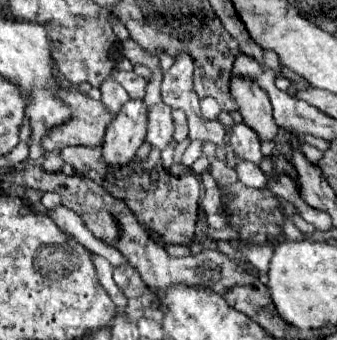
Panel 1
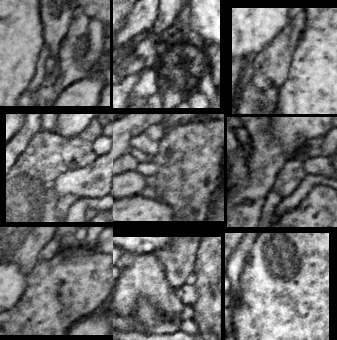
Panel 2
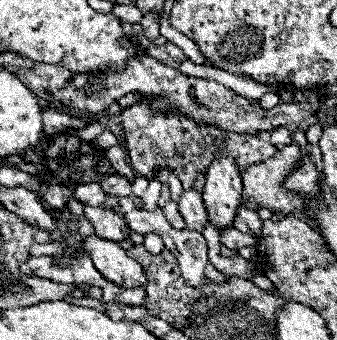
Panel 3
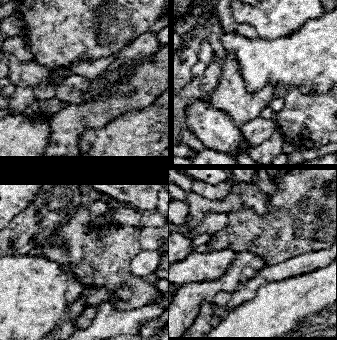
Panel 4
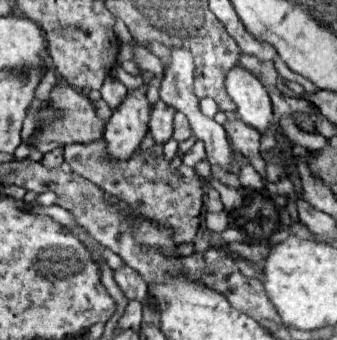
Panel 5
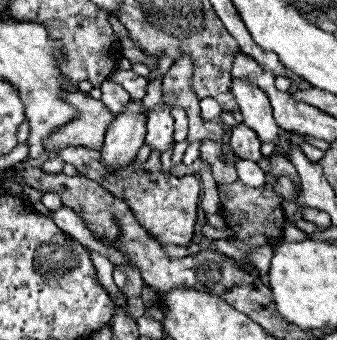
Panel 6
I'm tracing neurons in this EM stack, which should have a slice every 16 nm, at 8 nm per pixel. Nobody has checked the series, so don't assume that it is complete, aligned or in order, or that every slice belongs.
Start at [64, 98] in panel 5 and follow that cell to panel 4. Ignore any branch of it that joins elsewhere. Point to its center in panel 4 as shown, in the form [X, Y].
[230, 96]

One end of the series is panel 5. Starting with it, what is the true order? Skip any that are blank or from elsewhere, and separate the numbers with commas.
5, 2, 3, 1, 6, 4

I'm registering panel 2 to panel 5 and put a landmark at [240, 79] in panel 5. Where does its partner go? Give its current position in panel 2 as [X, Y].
[66, 122]

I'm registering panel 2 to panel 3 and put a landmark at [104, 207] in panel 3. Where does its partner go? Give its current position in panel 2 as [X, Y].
[131, 97]

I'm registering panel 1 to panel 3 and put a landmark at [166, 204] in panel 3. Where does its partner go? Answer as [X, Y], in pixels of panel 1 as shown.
[183, 139]

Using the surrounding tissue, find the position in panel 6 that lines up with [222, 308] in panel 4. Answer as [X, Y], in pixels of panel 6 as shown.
[291, 81]

